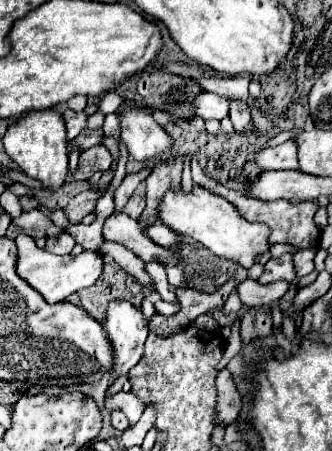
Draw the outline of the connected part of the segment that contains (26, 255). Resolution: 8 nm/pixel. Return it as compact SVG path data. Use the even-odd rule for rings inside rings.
M20 233L16 237L16 247L18 247L18 265L16 265L18 275L24 277L48 303L64 301L70 293L94 285L104 269L104 259L98 251L82 251L76 257L74 255L56 257L56 255L48 253L46 249L40 249L34 243L34 239L26 233Z

